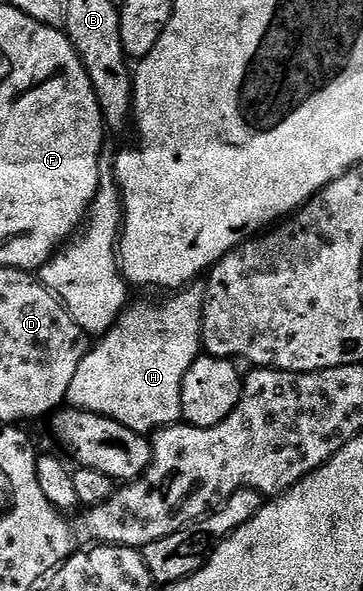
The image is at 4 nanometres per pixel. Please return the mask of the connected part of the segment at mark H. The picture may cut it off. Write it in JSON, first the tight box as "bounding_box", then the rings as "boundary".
{"bounding_box":[66,285,204,433],"boundary":[[[191,285],[179,290],[177,293],[171,294],[169,297],[162,297],[159,303],[131,302],[117,321],[115,321],[113,329],[101,336],[101,338],[91,346],[90,351],[84,357],[84,361],[80,361],[75,375],[72,376],[72,385],[66,394],[69,406],[79,411],[91,411],[97,415],[106,415],[109,419],[120,421],[120,425],[135,428],[143,433],[153,433],[159,431],[161,427],[170,427],[173,423],[179,422],[179,420],[182,419],[182,386],[184,385],[184,373],[188,373],[188,369],[192,369],[192,365],[204,351],[202,346],[203,298],[203,288],[198,285]]]}

